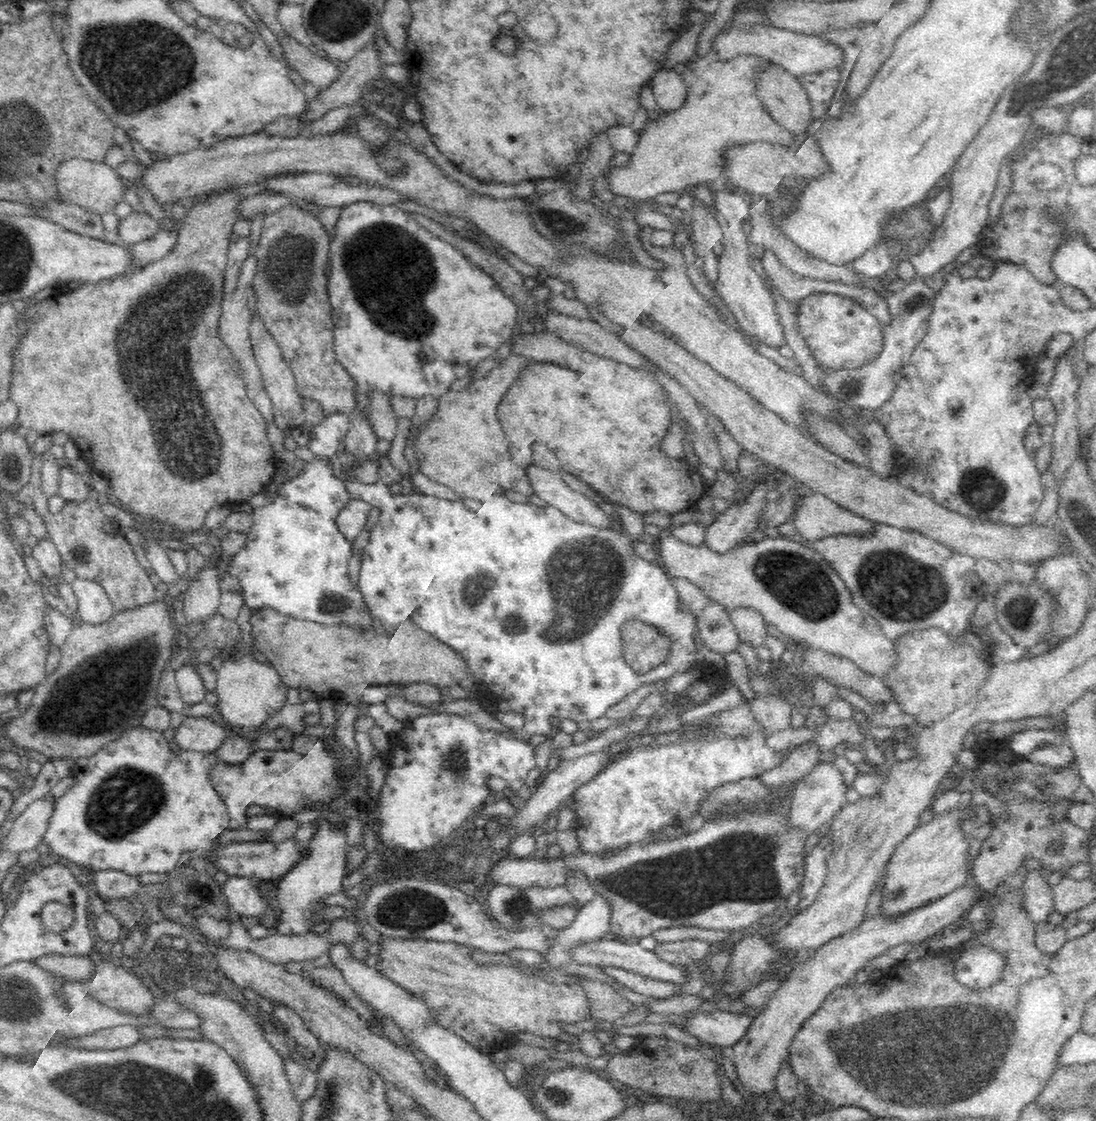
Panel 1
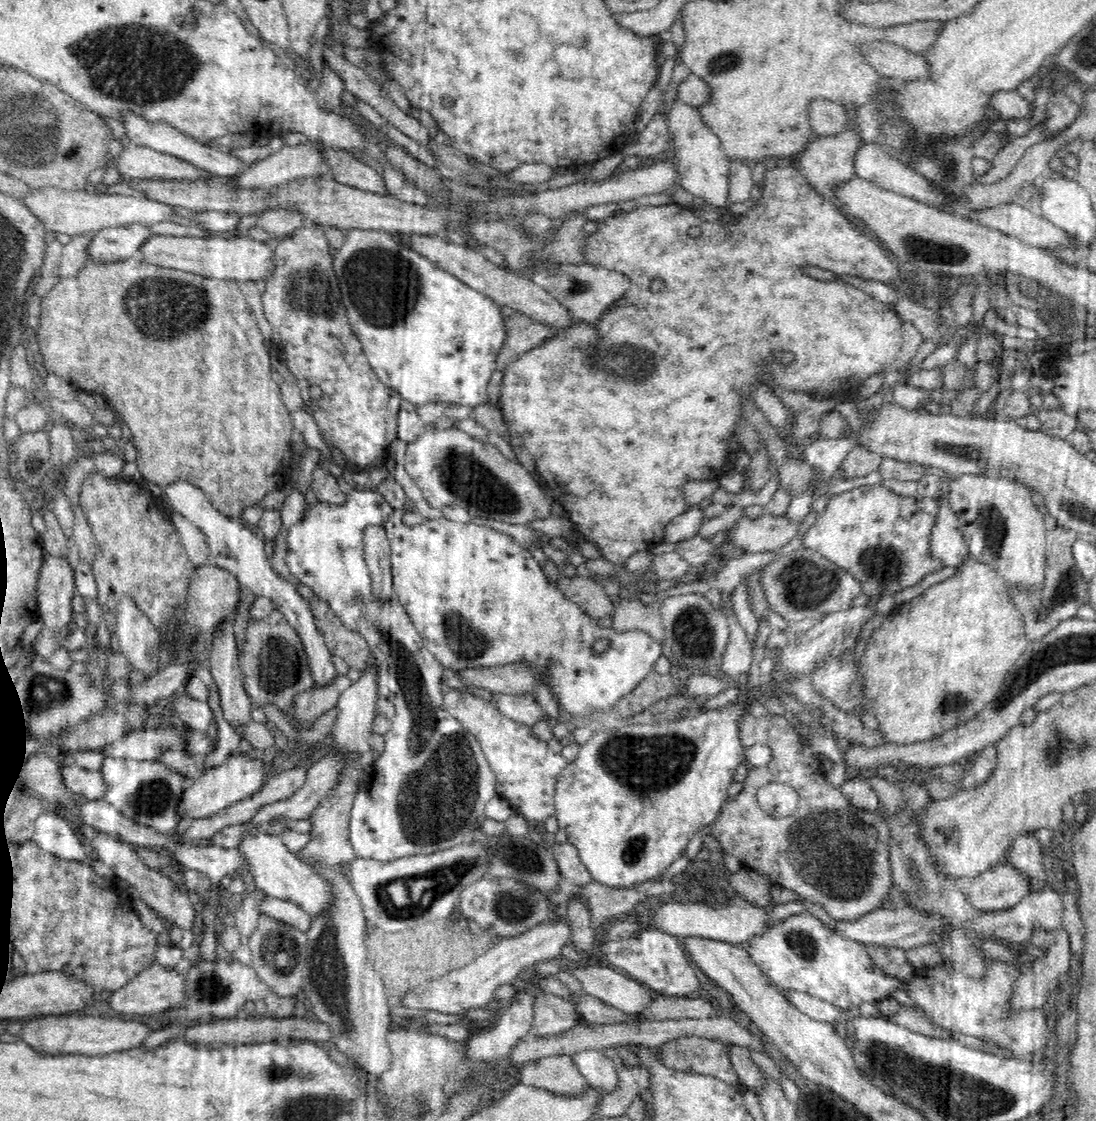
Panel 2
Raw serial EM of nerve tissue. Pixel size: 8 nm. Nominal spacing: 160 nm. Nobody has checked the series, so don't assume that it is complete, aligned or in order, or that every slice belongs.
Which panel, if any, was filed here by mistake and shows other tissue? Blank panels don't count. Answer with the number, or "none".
none

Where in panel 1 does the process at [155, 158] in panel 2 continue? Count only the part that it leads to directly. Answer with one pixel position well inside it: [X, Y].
[97, 187]

